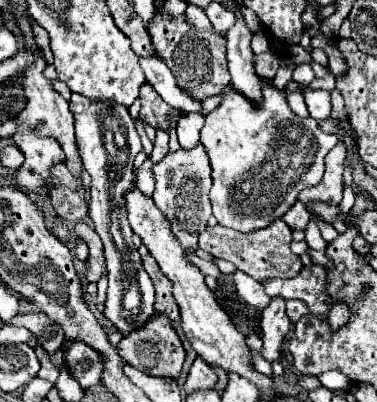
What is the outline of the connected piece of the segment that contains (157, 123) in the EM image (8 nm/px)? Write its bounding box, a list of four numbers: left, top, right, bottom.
[139,83,175,133]

